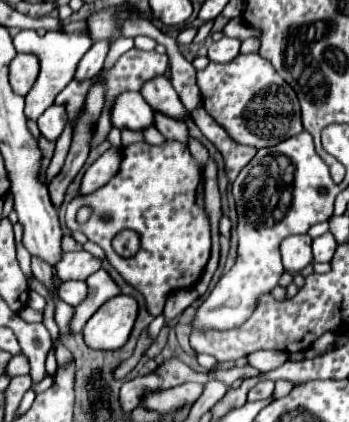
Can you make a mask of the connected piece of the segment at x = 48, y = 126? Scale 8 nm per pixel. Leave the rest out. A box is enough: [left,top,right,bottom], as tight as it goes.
[38,104,66,142]

